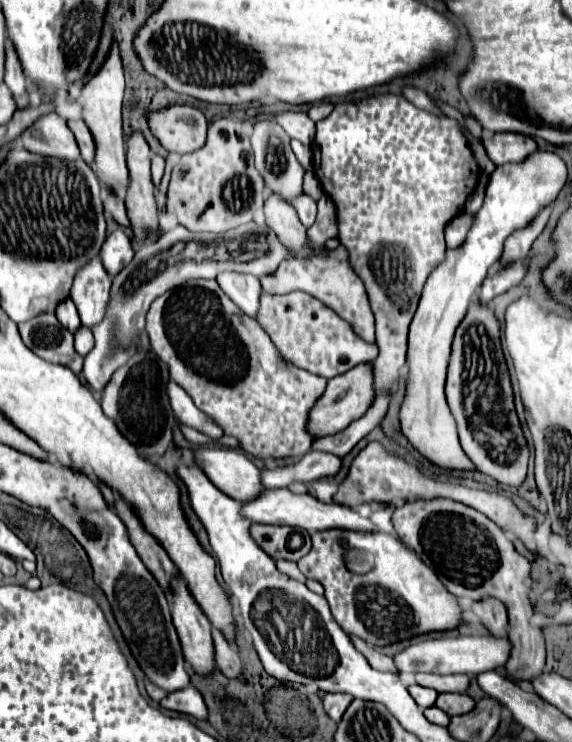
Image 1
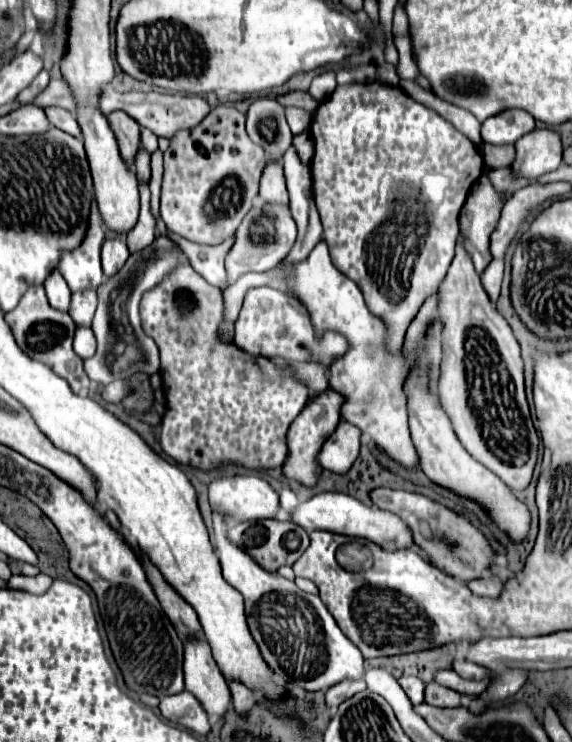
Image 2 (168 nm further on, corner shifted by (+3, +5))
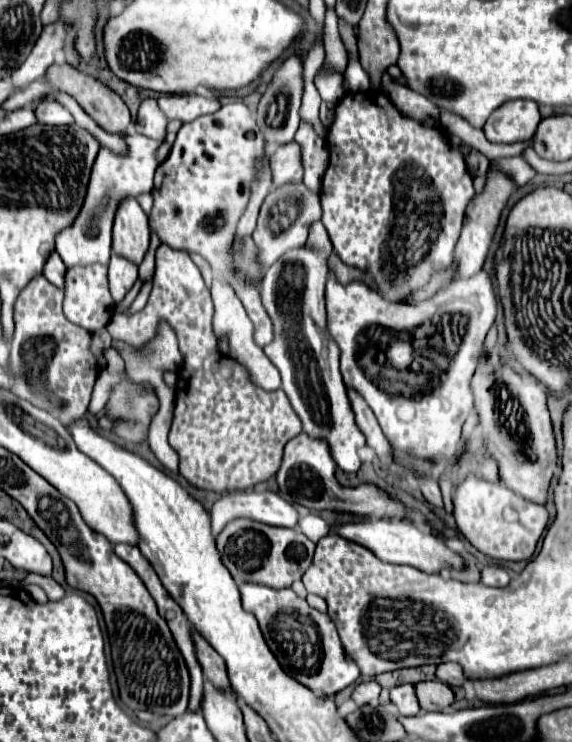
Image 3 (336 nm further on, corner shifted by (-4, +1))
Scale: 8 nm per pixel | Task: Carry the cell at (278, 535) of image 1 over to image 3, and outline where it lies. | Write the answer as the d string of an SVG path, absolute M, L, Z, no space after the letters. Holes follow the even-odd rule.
M238 518L232 520L216 538L218 542L218 550L222 554L222 560L226 566L236 566L236 580L248 580L248 582L258 582L270 588L288 588L294 580L300 580L302 574L306 572L306 568L312 562L312 554L314 554L314 542L308 540L302 532L294 530L294 528L276 528L276 526L268 526L262 522L254 522L254 520L246 520L246 518Z

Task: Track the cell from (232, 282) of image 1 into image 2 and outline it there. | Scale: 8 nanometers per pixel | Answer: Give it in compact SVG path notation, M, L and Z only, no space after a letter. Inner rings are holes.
M167 230L167 236L181 246L183 254L189 258L189 262L197 274L201 274L209 284L213 284L217 288L225 286L227 272L225 272L223 260L235 242L235 236L229 236L219 246L201 246L201 244L183 240L181 236L177 236L169 230Z

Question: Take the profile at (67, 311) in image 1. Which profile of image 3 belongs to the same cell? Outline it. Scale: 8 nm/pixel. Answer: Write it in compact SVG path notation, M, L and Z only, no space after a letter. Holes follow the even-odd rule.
M54 252L54 254L48 258L46 266L44 266L44 276L46 276L46 280L52 282L56 288L62 288L62 290L64 290L64 274L66 274L66 266L64 266L64 262L60 260L60 256Z

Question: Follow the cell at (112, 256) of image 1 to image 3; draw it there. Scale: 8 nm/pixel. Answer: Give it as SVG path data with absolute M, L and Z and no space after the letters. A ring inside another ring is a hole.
M112 254L108 264L108 282L116 304L122 302L122 298L132 288L136 278L138 278L138 266L134 262L128 262L126 258L120 258L118 254Z

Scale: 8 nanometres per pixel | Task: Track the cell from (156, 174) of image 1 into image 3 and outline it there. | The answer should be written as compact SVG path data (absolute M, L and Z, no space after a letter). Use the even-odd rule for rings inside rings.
M144 100L140 110L138 110L138 118L134 122L136 132L144 134L152 140L162 140L166 136L166 124L168 120L164 120L162 110L158 110L156 100Z

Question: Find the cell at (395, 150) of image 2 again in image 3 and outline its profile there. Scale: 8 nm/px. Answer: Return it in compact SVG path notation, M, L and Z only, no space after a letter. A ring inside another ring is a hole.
M348 92L336 106L334 110L334 118L332 124L328 128L328 136L326 136L326 144L330 150L330 164L328 170L324 174L324 184L322 184L322 194L320 194L320 204L322 204L322 224L326 226L330 240L334 244L334 252L338 254L340 260L344 260L348 266L354 266L362 272L366 272L368 276L372 276L374 288L376 292L386 298L388 302L406 302L410 298L410 294L414 290L418 290L420 286L426 286L432 280L432 274L436 270L448 270L452 266L454 260L454 248L456 242L460 238L460 230L462 230L462 220L464 220L464 212L468 202L474 198L474 178L466 166L464 160L464 152L462 146L456 146L450 142L448 134L442 128L432 128L426 126L414 118L404 116L400 110L396 110L396 106L388 100L388 96L384 92L366 92L366 94L356 94L356 92Z

